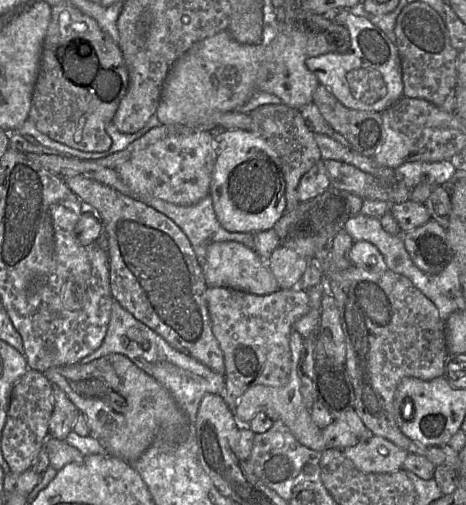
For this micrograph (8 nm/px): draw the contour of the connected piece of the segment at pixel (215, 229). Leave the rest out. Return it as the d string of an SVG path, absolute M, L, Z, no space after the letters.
M131 190L130 197L138 199L143 203L147 204L148 206L153 207L154 209L163 213L172 221L174 221L182 229L182 231L186 234L189 241L191 242L201 267L203 267L203 265L205 264L207 249L209 245L211 245L214 242L236 241L247 246L248 248L255 250L254 233L229 232L219 223L217 216L215 214L211 194L207 195L198 203L190 206L181 206L173 204L155 197L141 196L132 192Z

